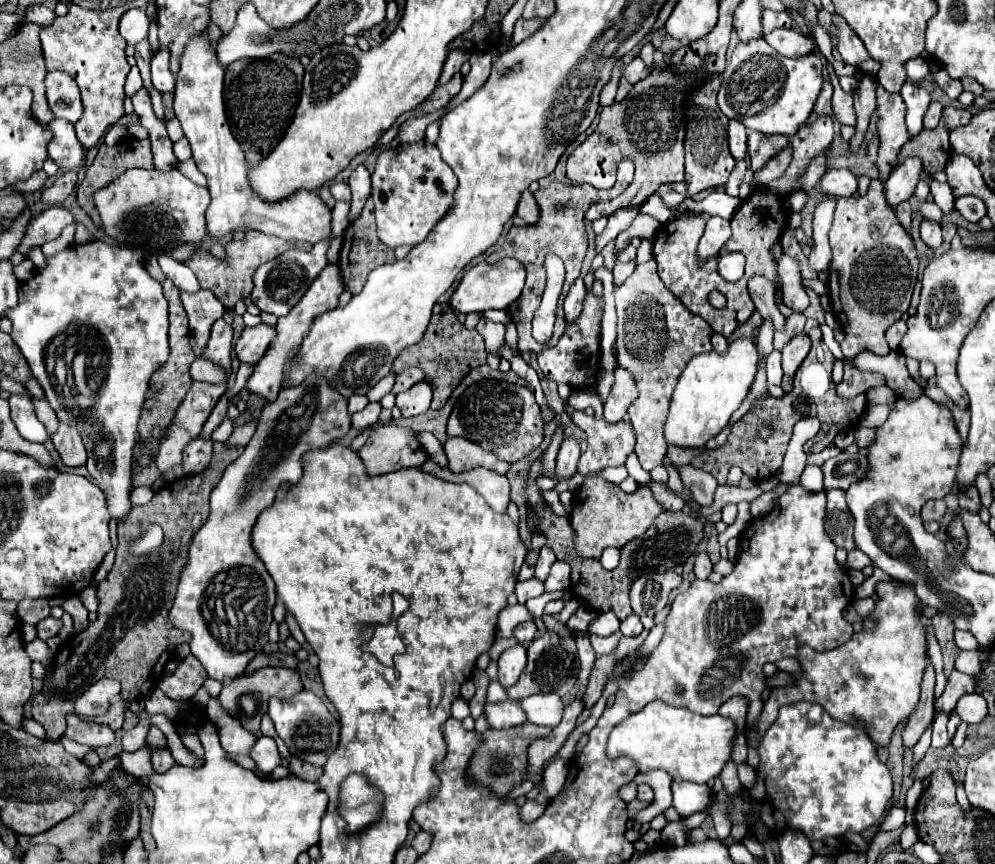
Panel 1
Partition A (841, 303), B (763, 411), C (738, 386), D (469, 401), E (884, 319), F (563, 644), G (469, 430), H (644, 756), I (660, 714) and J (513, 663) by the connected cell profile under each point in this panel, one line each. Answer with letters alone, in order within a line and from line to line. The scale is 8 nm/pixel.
A E
B
C
D G
F
H I
J

